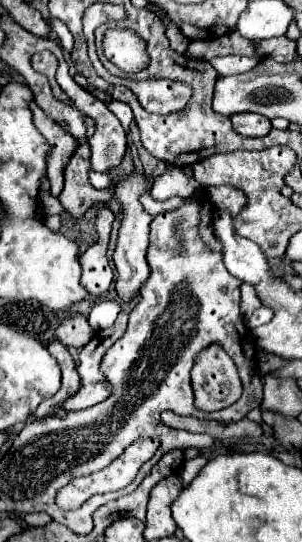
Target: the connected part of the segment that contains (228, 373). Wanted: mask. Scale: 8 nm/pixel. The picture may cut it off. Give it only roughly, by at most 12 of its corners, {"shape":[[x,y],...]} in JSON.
{"shape":[[209,345],[191,371],[195,405],[219,411],[241,397],[229,355]]}

